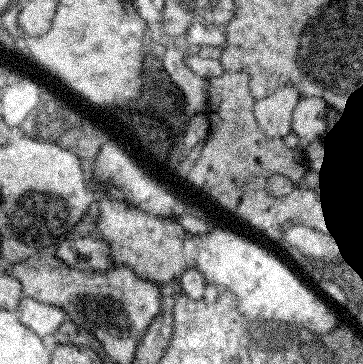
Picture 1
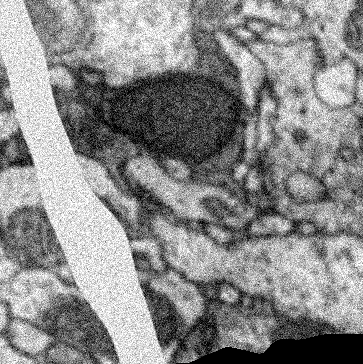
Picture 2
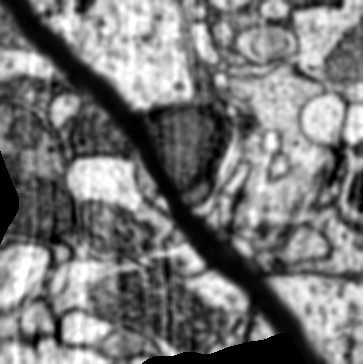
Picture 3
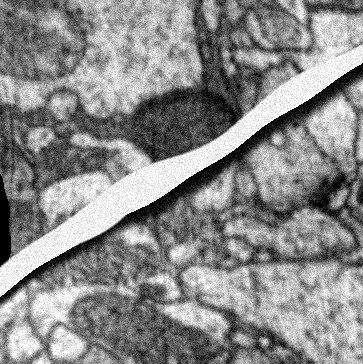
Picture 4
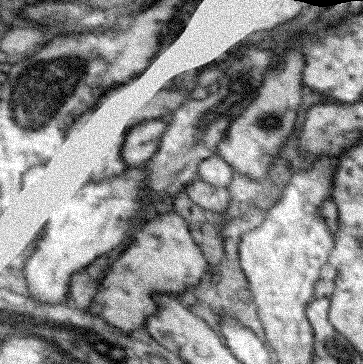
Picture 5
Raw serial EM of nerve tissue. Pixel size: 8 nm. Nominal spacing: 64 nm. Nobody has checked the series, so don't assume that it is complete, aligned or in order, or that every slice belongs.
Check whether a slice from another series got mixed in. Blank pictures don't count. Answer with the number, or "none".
5

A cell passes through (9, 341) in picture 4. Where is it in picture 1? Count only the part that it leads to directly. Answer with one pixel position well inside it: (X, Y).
(2, 291)

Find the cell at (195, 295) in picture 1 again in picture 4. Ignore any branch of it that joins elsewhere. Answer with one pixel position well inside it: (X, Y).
(243, 340)

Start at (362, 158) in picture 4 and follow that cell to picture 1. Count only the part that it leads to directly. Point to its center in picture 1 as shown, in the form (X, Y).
(309, 120)

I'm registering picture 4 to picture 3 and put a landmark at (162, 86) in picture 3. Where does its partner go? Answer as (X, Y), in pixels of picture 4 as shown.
(175, 66)

